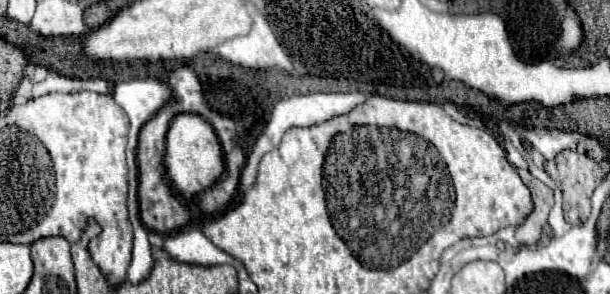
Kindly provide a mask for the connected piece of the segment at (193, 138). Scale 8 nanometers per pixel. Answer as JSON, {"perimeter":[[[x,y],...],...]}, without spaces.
{"perimeter":[[[178,115],[170,123],[168,139],[166,139],[166,155],[164,165],[168,169],[168,177],[172,179],[174,189],[184,197],[190,199],[214,183],[222,179],[224,175],[224,153],[222,145],[208,121],[204,121],[200,115]]]}

